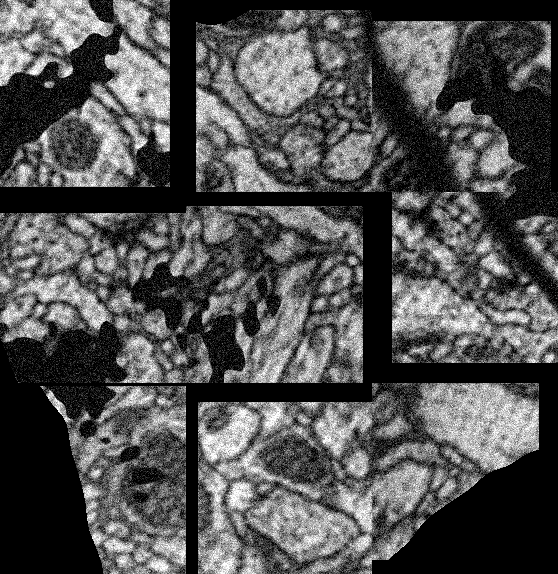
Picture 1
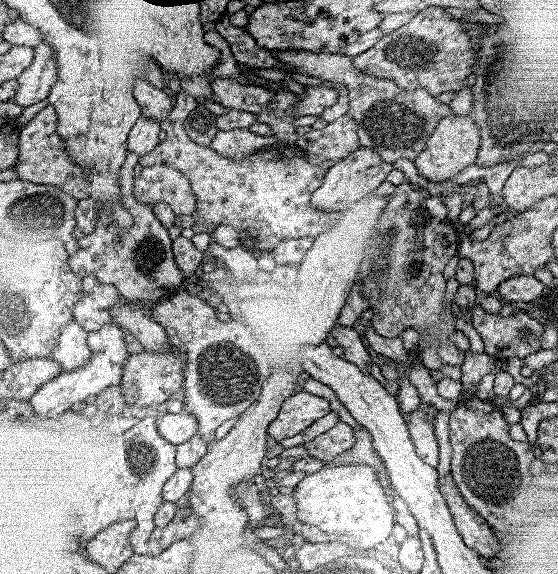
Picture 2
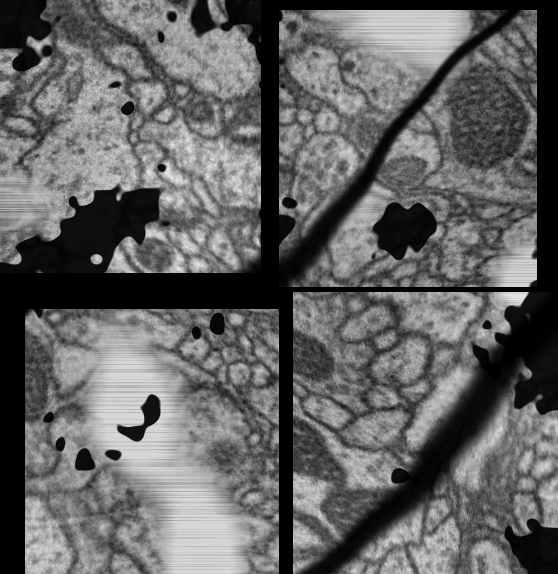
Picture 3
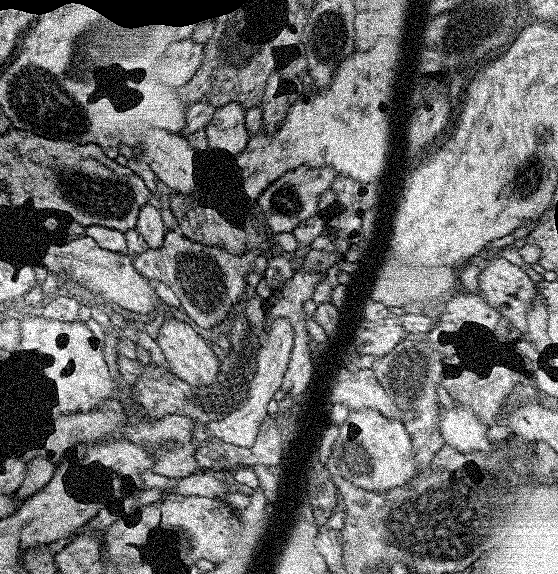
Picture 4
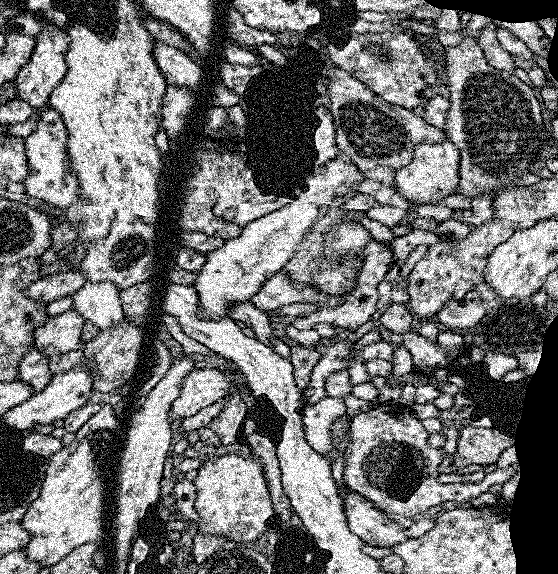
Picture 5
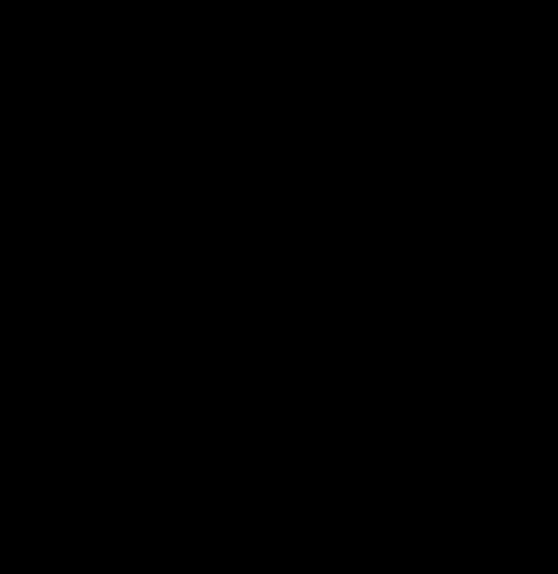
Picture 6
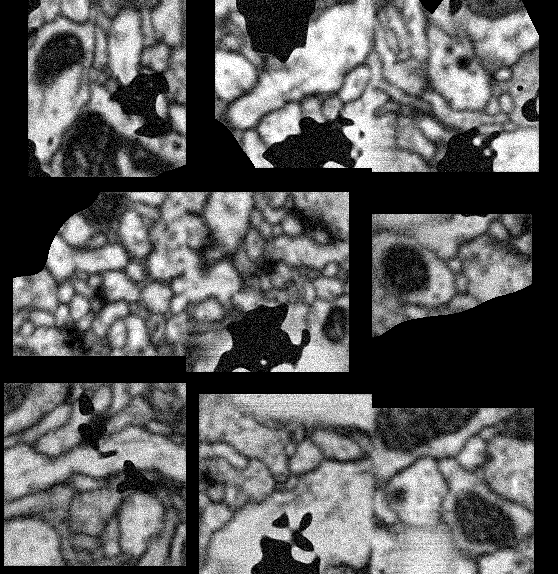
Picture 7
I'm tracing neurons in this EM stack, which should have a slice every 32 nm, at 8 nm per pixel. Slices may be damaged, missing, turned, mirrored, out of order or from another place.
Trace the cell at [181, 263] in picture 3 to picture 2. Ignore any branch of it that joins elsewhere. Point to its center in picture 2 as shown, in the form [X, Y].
[141, 264]

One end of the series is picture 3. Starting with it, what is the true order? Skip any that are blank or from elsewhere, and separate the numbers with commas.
3, 4, 1, 7, 5, 2

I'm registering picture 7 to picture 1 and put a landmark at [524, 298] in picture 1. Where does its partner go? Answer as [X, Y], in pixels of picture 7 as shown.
[229, 480]

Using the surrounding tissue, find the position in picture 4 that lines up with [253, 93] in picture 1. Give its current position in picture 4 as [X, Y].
[78, 408]

